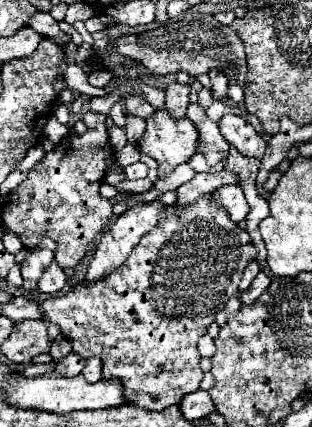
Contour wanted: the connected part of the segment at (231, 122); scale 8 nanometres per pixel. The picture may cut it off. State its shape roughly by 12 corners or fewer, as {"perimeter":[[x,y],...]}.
{"perimeter":[[239,115],[219,119],[221,135],[247,157],[267,143]]}

